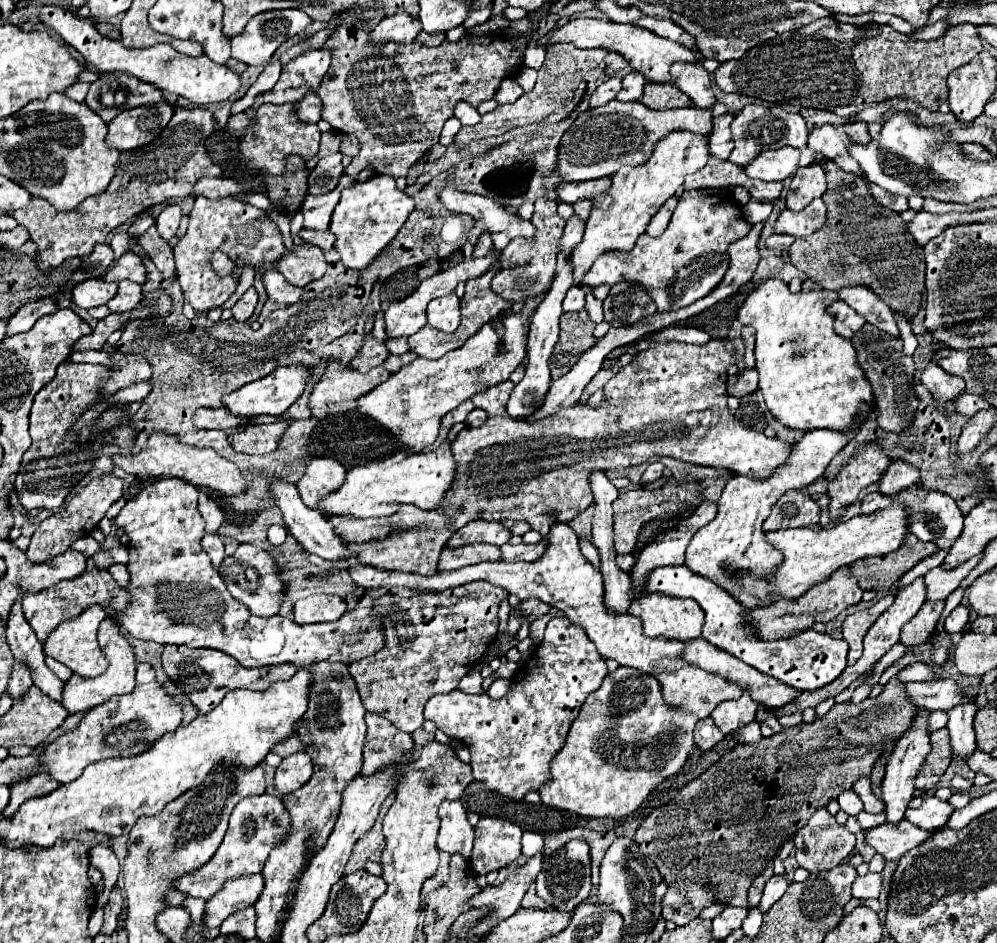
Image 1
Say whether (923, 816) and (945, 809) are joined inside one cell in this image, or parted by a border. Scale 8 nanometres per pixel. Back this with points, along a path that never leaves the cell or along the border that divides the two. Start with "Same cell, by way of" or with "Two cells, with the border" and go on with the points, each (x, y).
Same cell, by way of (927, 812)

